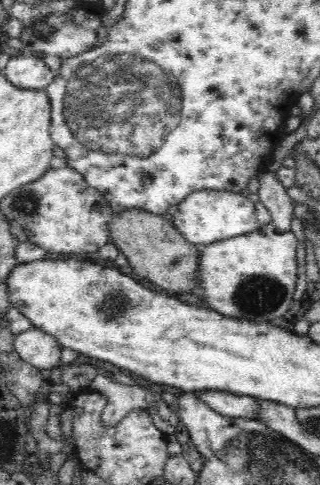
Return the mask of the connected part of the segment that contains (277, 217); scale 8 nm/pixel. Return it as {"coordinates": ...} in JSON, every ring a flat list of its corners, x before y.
{"coordinates":[[263,169,257,177,260,184,259,199,269,210,277,231,285,233,289,229,290,214,293,214,296,202,289,198,287,188,277,180,273,172]]}

